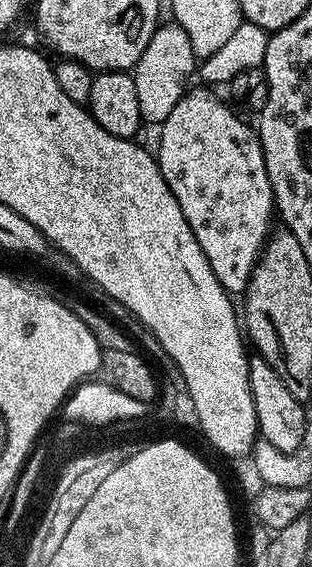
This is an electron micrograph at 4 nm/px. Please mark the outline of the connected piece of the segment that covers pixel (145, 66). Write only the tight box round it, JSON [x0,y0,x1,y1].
[132,20,196,124]

